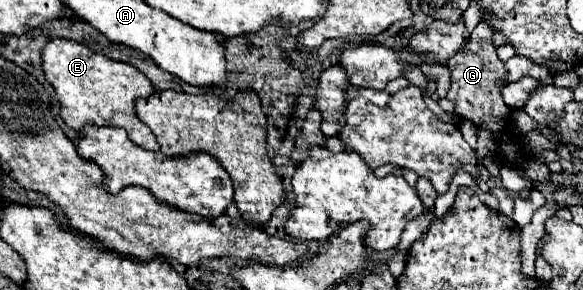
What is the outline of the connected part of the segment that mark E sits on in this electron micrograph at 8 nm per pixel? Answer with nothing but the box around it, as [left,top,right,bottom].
[42,39,160,151]

